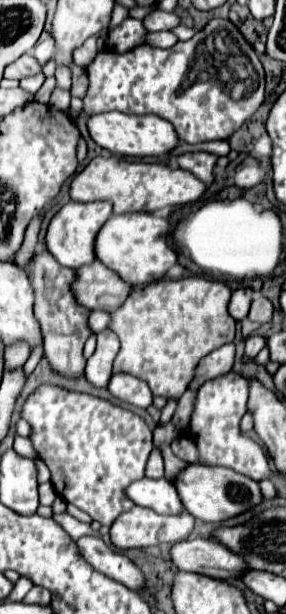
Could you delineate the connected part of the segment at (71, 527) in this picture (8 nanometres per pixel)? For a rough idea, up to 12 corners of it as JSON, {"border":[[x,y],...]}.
{"border":[[68,511],[54,515],[74,541],[84,535],[100,537],[88,523]]}

